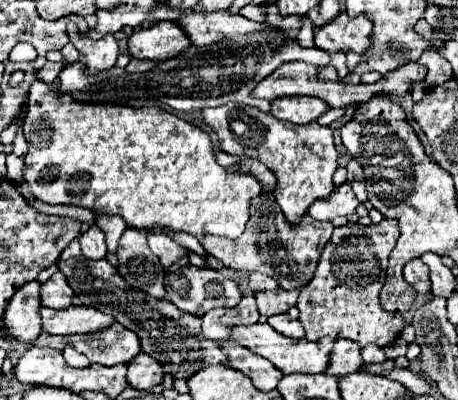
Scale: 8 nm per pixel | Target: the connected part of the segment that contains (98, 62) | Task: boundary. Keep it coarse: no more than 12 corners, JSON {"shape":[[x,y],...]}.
{"shape":[[70,23],[68,35],[88,71],[108,71],[118,57],[112,35],[94,41]]}

